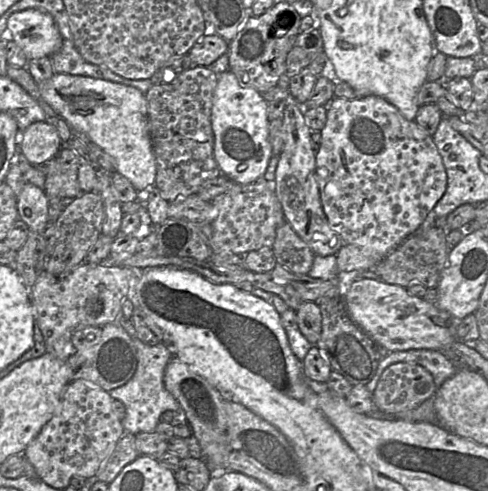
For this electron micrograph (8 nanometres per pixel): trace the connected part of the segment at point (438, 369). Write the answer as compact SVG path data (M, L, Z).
M429 349L392 351L380 359L373 378L365 385L371 394L373 394L383 371L389 365L397 362L407 362L422 366L432 375L436 388L440 387L445 380L452 377L458 370L445 351Z

